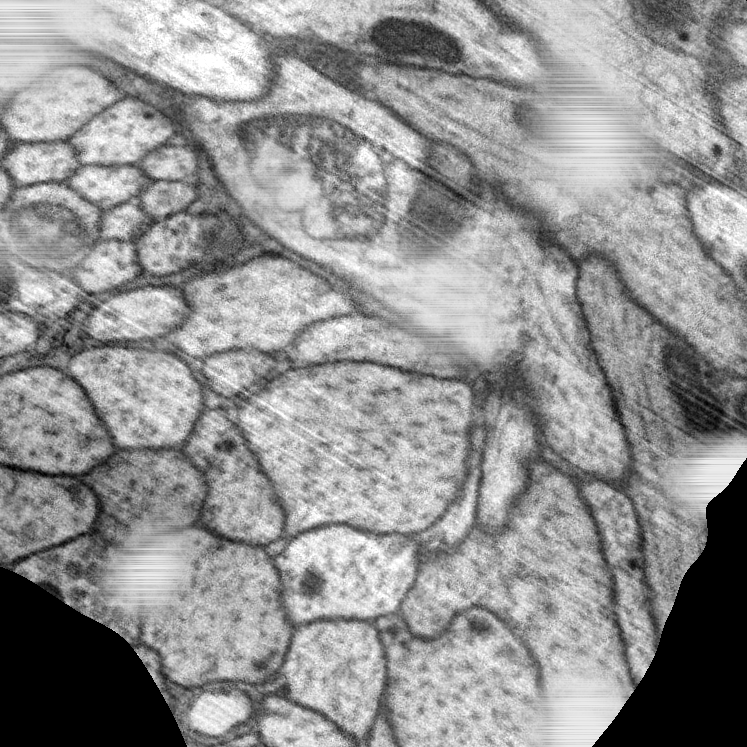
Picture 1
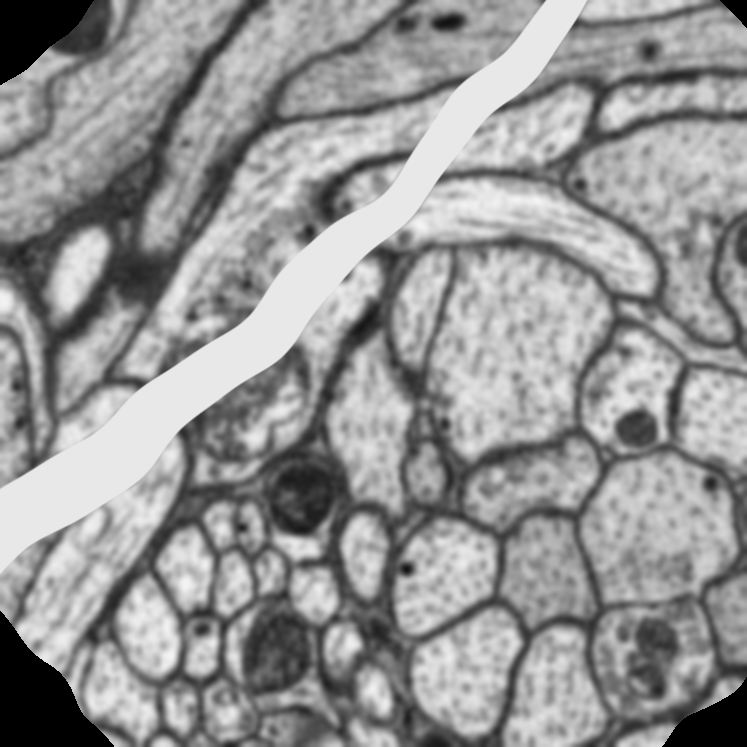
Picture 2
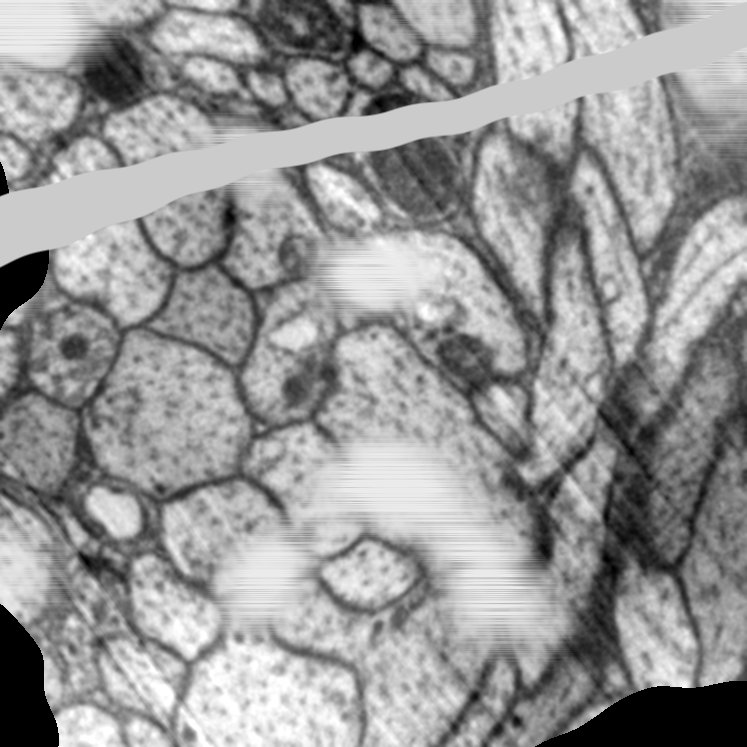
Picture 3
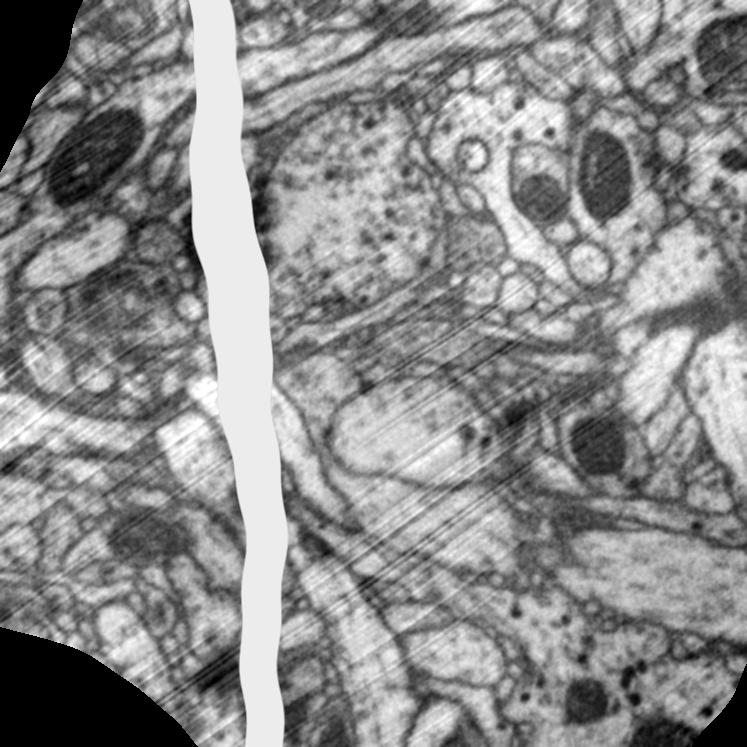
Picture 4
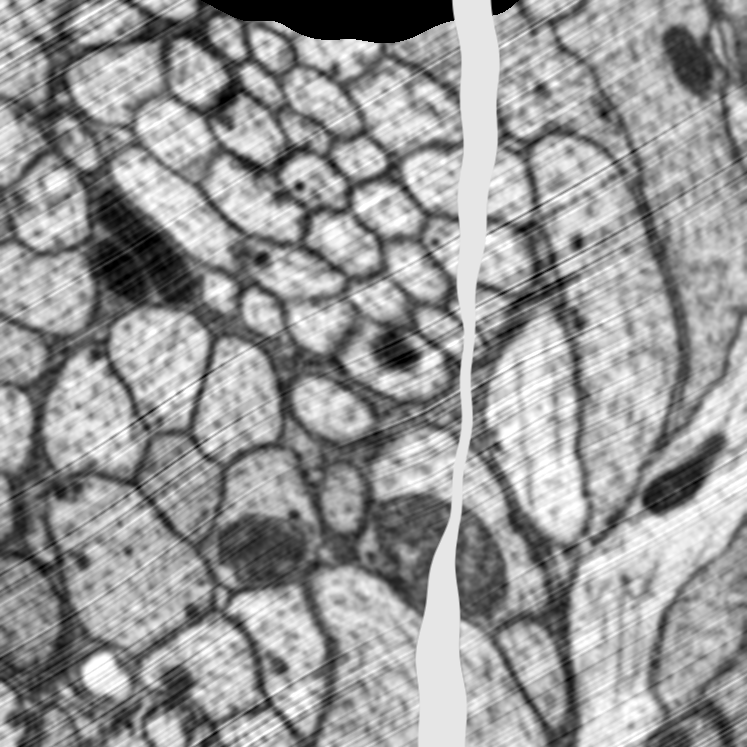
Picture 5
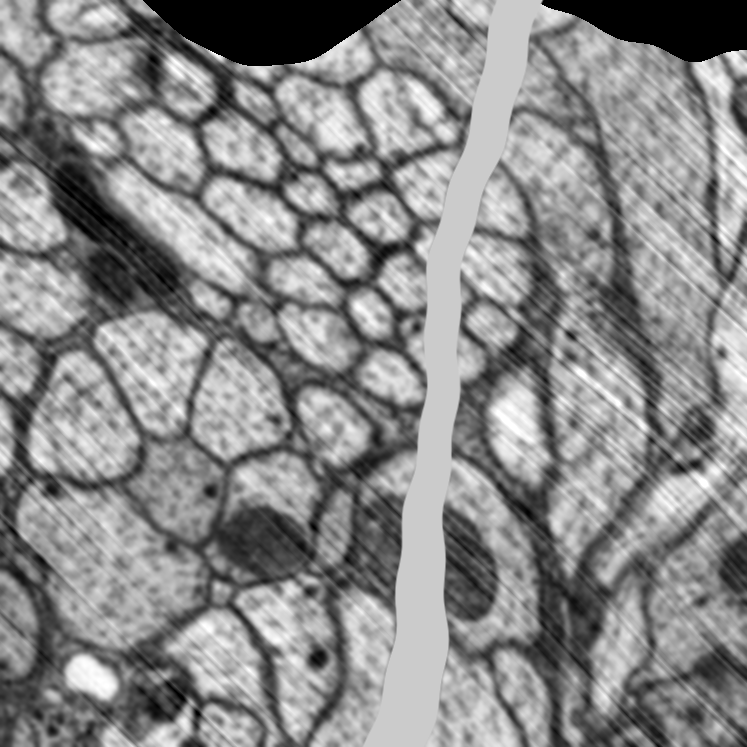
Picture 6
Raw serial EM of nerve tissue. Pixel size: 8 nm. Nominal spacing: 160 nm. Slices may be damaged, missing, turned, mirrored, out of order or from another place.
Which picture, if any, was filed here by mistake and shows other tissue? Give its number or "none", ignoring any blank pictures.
4

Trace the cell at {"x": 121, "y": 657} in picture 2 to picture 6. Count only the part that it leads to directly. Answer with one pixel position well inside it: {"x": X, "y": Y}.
{"x": 407, "y": 116}

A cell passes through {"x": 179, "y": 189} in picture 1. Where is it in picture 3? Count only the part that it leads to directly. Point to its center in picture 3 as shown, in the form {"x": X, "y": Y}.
{"x": 417, "y": 79}

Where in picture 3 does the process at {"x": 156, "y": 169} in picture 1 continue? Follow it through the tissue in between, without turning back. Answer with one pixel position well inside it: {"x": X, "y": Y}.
{"x": 458, "y": 70}

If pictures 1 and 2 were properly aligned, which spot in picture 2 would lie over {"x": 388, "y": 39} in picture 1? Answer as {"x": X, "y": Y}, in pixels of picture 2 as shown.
{"x": 89, "y": 299}

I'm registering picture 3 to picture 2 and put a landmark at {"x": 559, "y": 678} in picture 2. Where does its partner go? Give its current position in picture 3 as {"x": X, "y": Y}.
{"x": 103, "y": 254}

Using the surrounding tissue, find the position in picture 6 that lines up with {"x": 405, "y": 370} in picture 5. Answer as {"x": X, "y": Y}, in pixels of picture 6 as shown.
{"x": 368, "y": 361}

